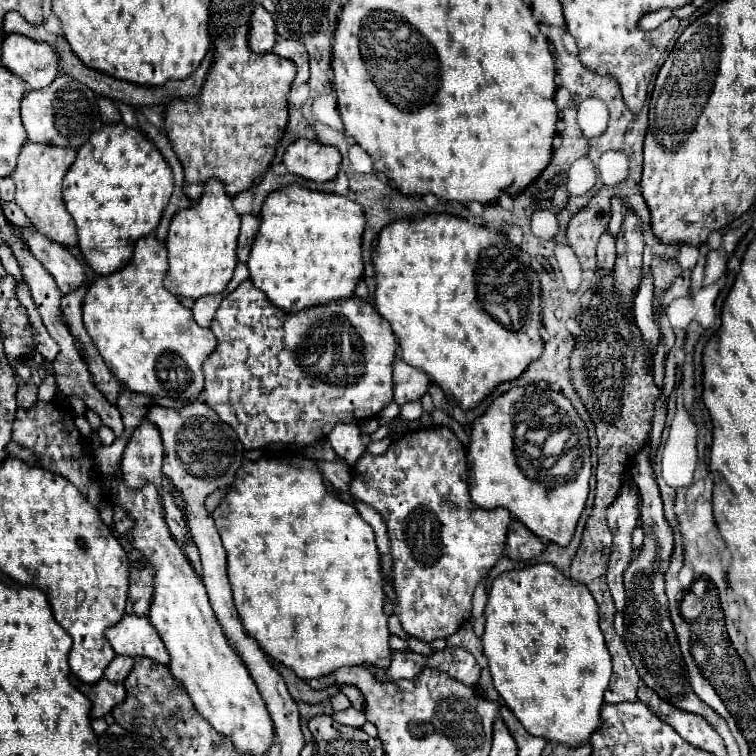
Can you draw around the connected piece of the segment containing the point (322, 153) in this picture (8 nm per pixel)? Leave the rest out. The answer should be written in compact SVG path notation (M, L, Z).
M297 139L283 155L283 165L289 173L311 181L331 181L341 165L341 155L335 147L323 145L315 139Z

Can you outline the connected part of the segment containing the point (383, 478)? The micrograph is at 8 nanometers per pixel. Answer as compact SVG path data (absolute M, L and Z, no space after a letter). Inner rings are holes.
M429 427L405 433L401 439L393 441L383 455L371 455L365 451L351 467L349 493L377 509L387 525L393 557L393 613L399 617L405 633L421 641L445 639L469 621L473 591L505 549L511 513L503 507L487 511L471 501L465 455L465 447L449 427Z

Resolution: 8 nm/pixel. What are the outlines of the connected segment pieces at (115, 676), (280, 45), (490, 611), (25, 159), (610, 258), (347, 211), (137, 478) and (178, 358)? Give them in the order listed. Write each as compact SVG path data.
M117 655L109 667L105 669L105 677L113 683L123 683L123 679L129 675L133 667L133 657L125 657L125 655Z
M279 39L277 45L273 47L273 53L277 53L279 57L285 57L285 59L291 59L297 65L297 77L291 83L293 89L307 83L307 79L309 79L309 57L307 57L303 43L299 43L295 39Z
M535 563L501 573L493 579L489 591L481 641L495 689L531 735L579 745L599 727L603 693L611 679L611 659L599 629L597 603L583 583L575 583L551 563Z
M25 141L19 153L17 167L11 175L15 181L15 203L25 211L29 221L39 227L47 237L55 239L61 245L77 245L77 231L73 217L65 209L63 197L61 197L61 181L67 173L69 165L75 161L75 149L71 147L55 147L45 143L33 143Z
M605 231L599 239L597 259L599 259L599 267L613 267L615 263L615 237L609 231Z
M287 185L269 193L261 207L261 227L249 255L249 277L277 307L301 311L319 303L351 297L363 275L361 233L365 215L359 203L335 195Z
M145 417L135 427L123 459L121 459L121 471L127 487L139 489L143 483L153 483L157 487L163 485L163 443L161 435L155 425L151 425Z
M147 235L135 243L133 259L115 273L97 277L83 299L83 325L91 335L97 351L109 365L115 379L125 383L131 391L167 395L179 401L195 399L203 391L201 365L205 357L215 349L217 339L209 329L195 323L189 309L185 309L179 299L163 287L163 275L167 273L167 251L165 245L155 237Z

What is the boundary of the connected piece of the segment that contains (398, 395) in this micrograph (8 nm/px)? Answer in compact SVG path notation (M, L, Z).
M403 359L393 361L393 385L395 385L395 401L399 405L407 401L421 399L421 395L427 391L429 377L421 371L415 369L413 365L407 365Z

